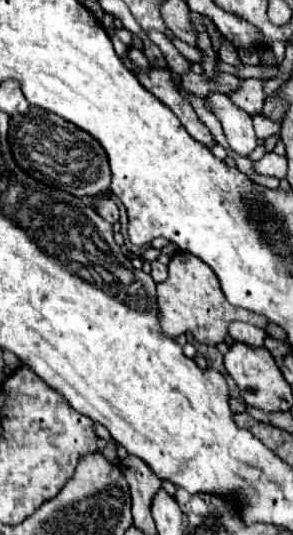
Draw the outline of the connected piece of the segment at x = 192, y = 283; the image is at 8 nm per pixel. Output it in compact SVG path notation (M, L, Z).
M175 253L171 257L169 279L157 285L157 303L161 311L159 319L161 319L163 333L173 339L191 331L197 341L205 345L217 345L227 337L227 325L231 321L245 321L261 329L265 329L267 325L267 319L263 315L257 315L227 303L215 273L209 269L209 265L205 265L199 257L191 253Z

